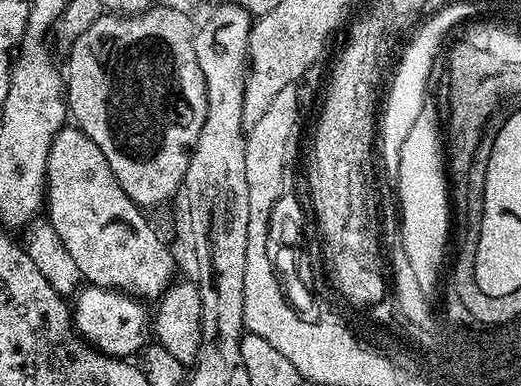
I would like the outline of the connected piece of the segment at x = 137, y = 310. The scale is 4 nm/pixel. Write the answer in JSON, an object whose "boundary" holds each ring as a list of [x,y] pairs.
{"boundary":[[[87,284],[74,295],[73,325],[79,337],[102,354],[130,359],[138,355],[149,342],[149,312],[147,316],[143,306],[146,305],[140,299],[121,290],[106,290]]]}

